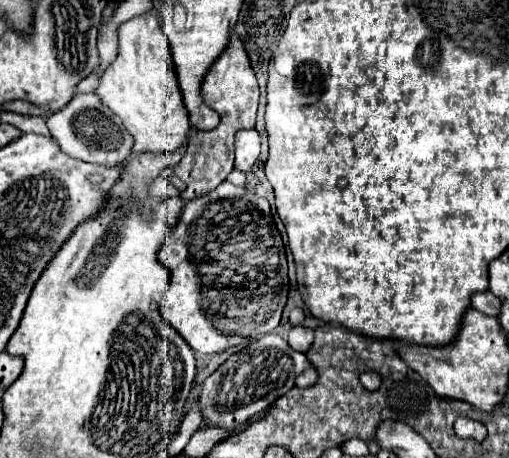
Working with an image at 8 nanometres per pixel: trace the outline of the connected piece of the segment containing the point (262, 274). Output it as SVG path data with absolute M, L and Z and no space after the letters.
M225 180L215 190L187 202L175 232L159 252L159 262L171 270L169 288L159 304L161 316L183 334L195 352L217 354L231 346L247 344L279 326L289 292L285 248L271 218L269 202L255 192Z

